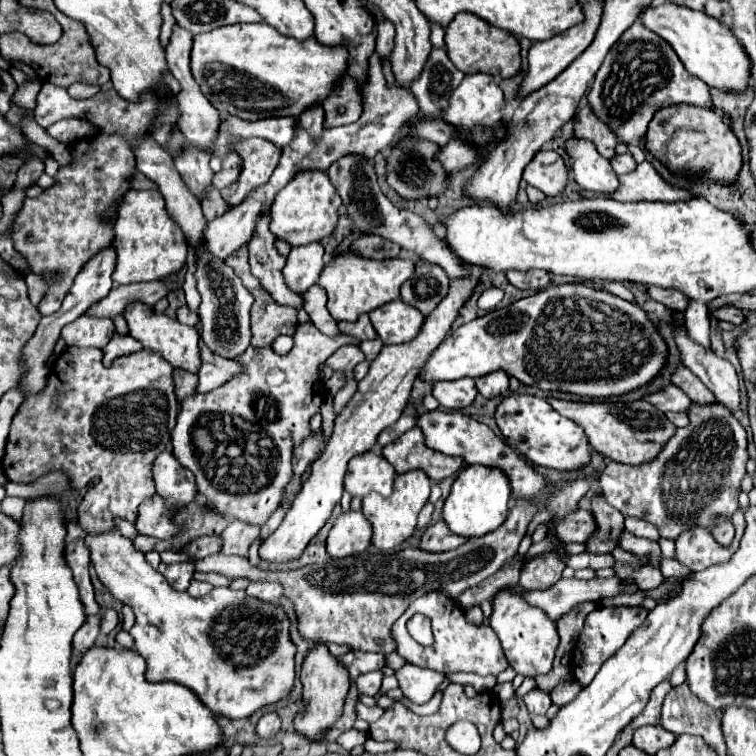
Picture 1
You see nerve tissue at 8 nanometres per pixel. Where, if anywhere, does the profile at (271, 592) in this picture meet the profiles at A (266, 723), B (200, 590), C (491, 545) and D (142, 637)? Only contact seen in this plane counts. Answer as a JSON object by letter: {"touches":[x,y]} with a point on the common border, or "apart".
{"A":"apart","B":"apart","C":{"touches":[270,581]},"D":{"touches":[259,599]}}

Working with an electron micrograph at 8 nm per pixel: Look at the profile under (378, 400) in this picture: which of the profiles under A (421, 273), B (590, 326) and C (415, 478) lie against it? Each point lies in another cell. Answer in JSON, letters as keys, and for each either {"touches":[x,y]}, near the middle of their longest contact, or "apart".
{"A":{"touches":[441,300]},"B":{"touches":[431,352]},"C":"apart"}

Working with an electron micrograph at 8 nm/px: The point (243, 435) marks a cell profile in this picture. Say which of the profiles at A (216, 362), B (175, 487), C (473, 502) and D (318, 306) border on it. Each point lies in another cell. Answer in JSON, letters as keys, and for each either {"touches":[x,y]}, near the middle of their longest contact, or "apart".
{"A":{"touches":[226,381]},"B":{"touches":[186,468]},"C":"apart","D":{"touches":[322,331]}}

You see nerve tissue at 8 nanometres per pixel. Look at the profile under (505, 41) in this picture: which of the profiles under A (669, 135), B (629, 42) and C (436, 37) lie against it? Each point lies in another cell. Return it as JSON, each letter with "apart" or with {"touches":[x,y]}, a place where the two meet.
{"A":"apart","B":"apart","C":{"touches":[444,37]}}

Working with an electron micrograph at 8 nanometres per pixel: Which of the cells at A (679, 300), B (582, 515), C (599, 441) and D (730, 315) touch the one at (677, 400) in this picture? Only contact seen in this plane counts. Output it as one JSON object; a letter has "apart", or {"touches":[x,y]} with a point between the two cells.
{"A":"apart","B":"apart","C":{"touches":[654,406]},"D":"apart"}

